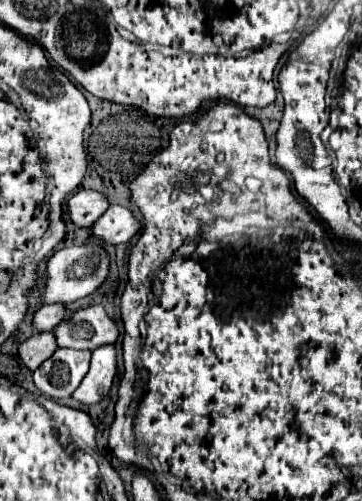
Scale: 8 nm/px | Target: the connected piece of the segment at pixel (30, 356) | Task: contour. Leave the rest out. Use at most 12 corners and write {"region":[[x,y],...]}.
{"region":[[53,332],[19,344],[19,360],[33,372],[57,350]]}

